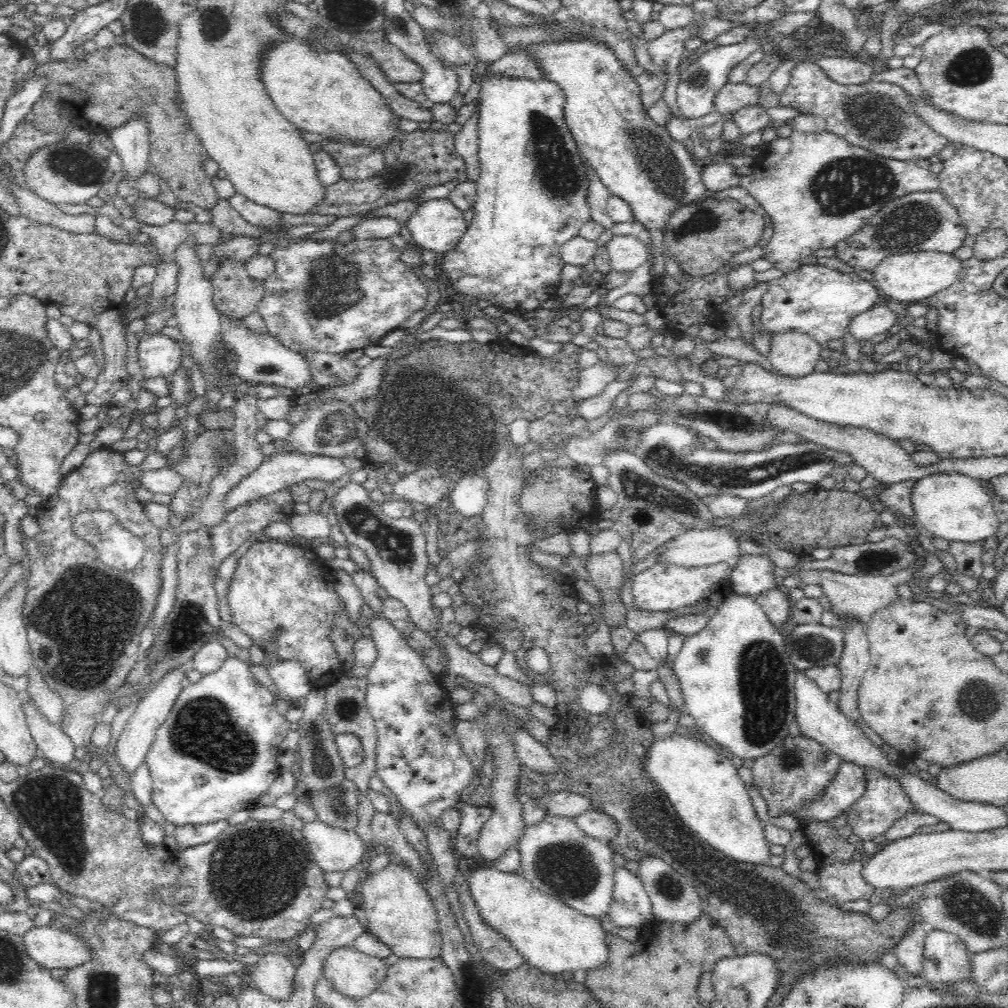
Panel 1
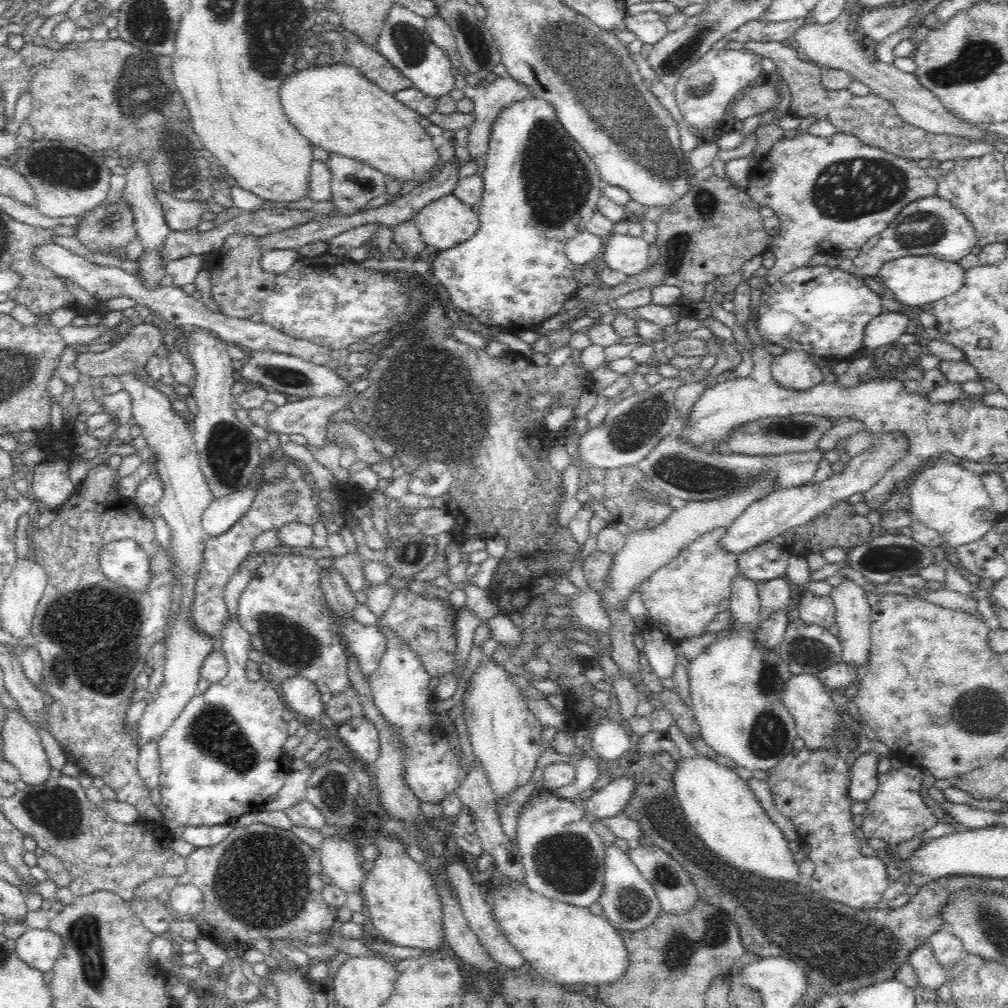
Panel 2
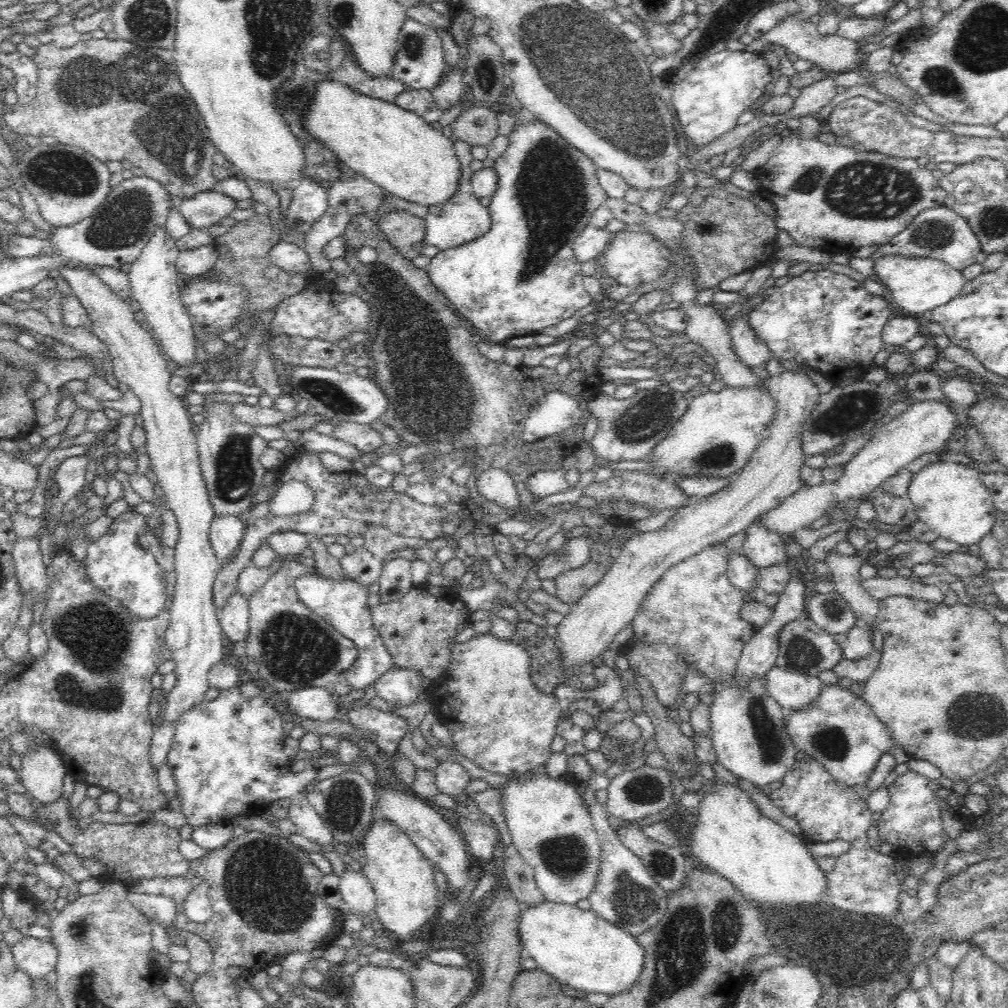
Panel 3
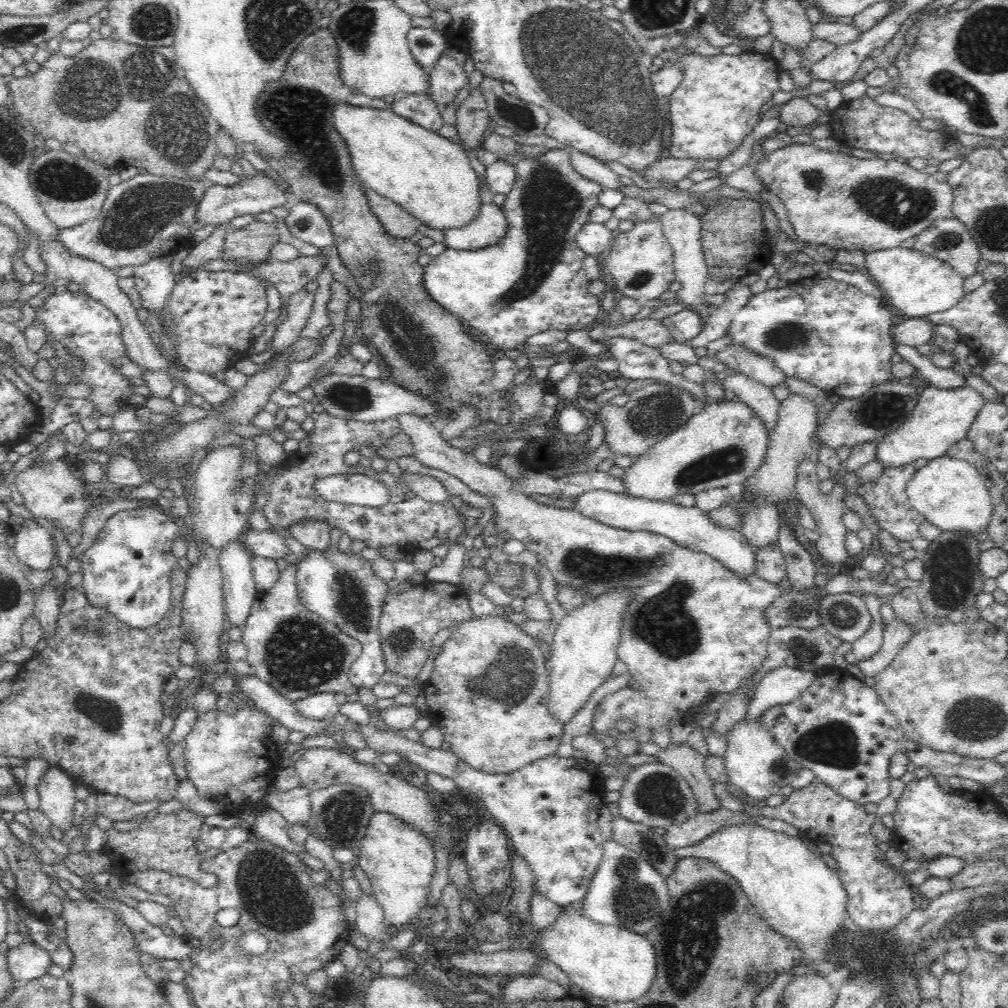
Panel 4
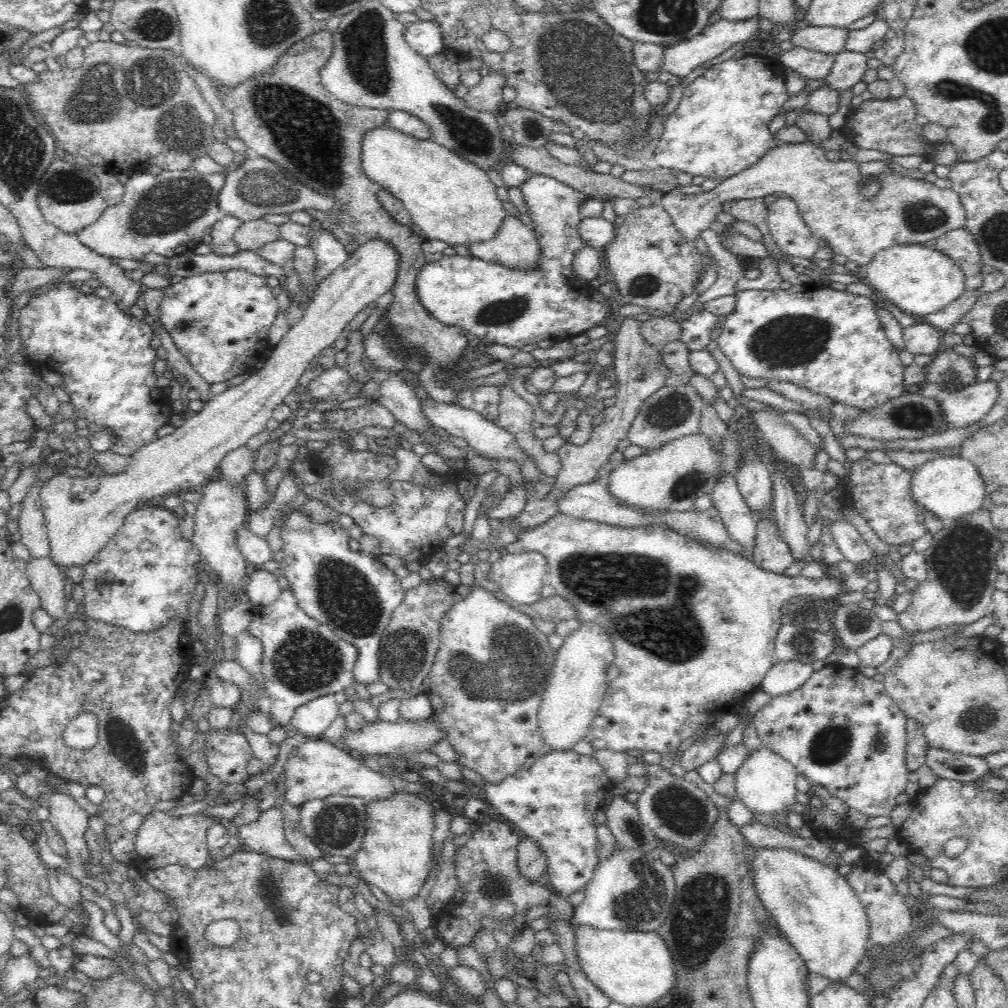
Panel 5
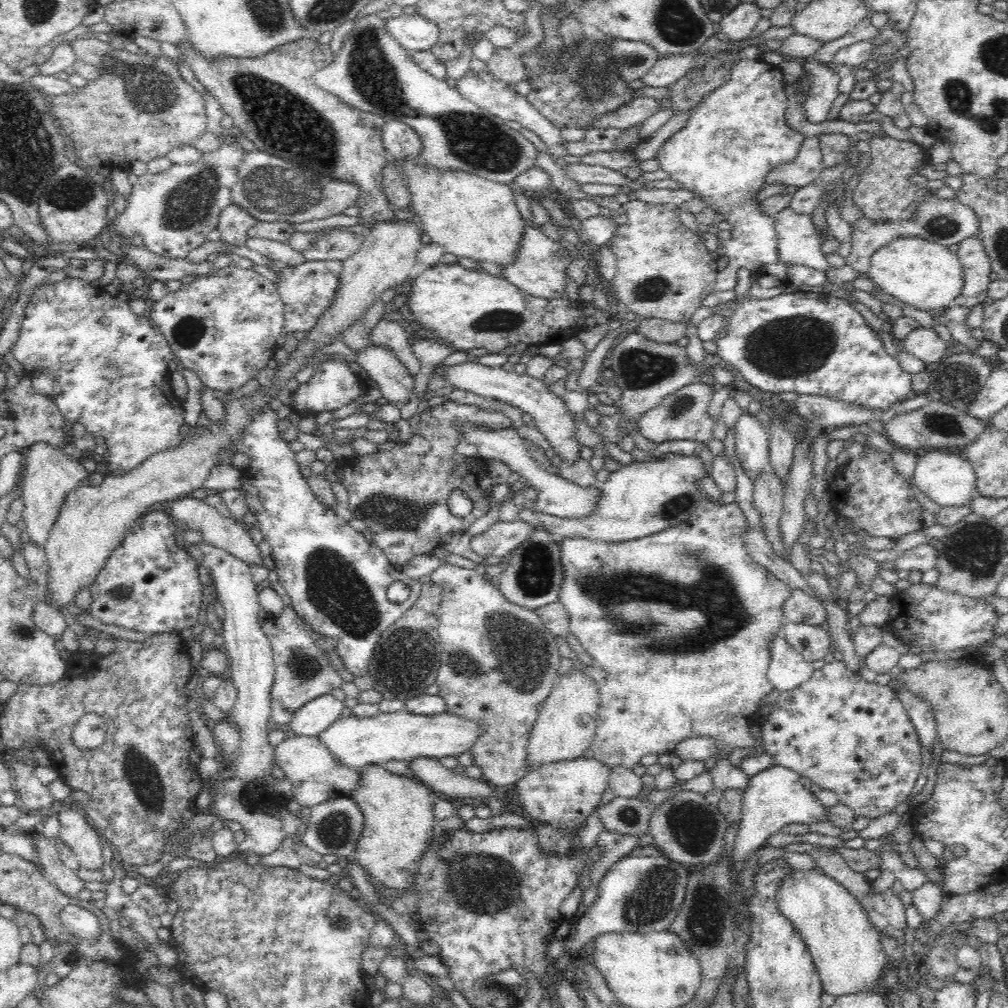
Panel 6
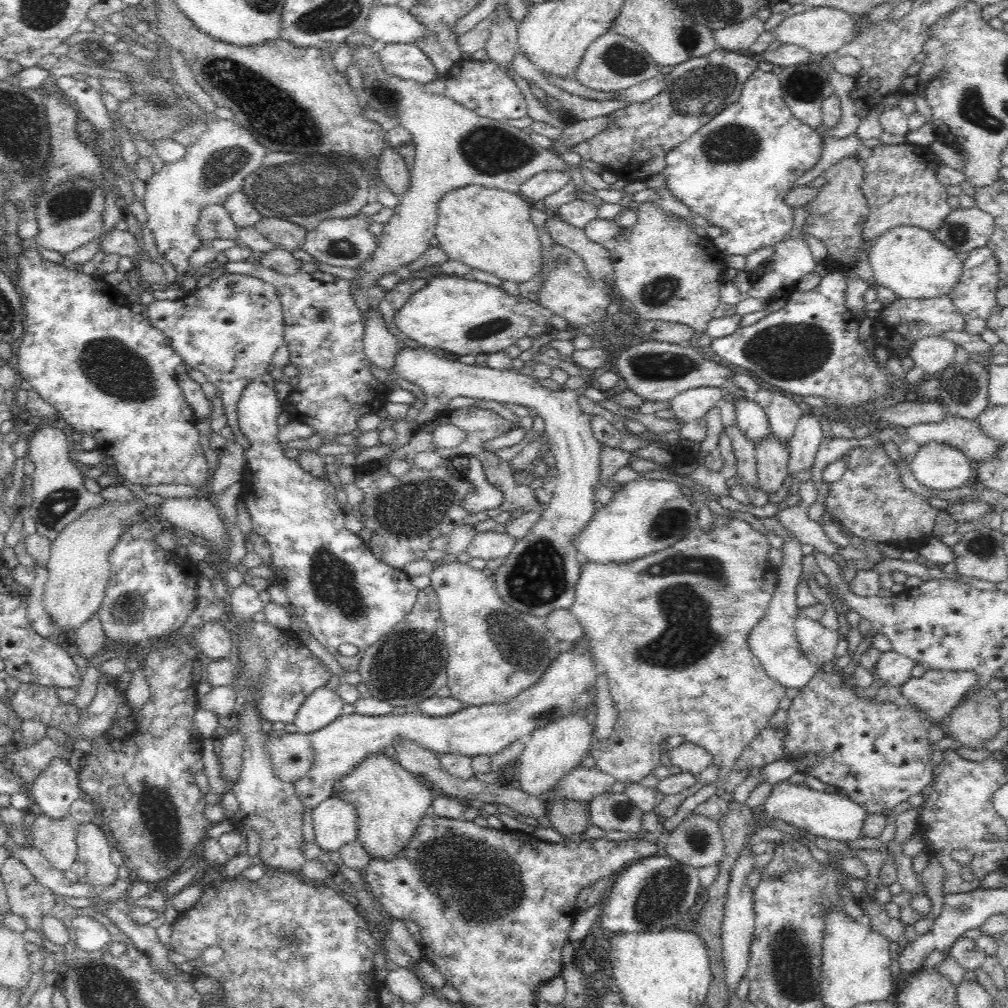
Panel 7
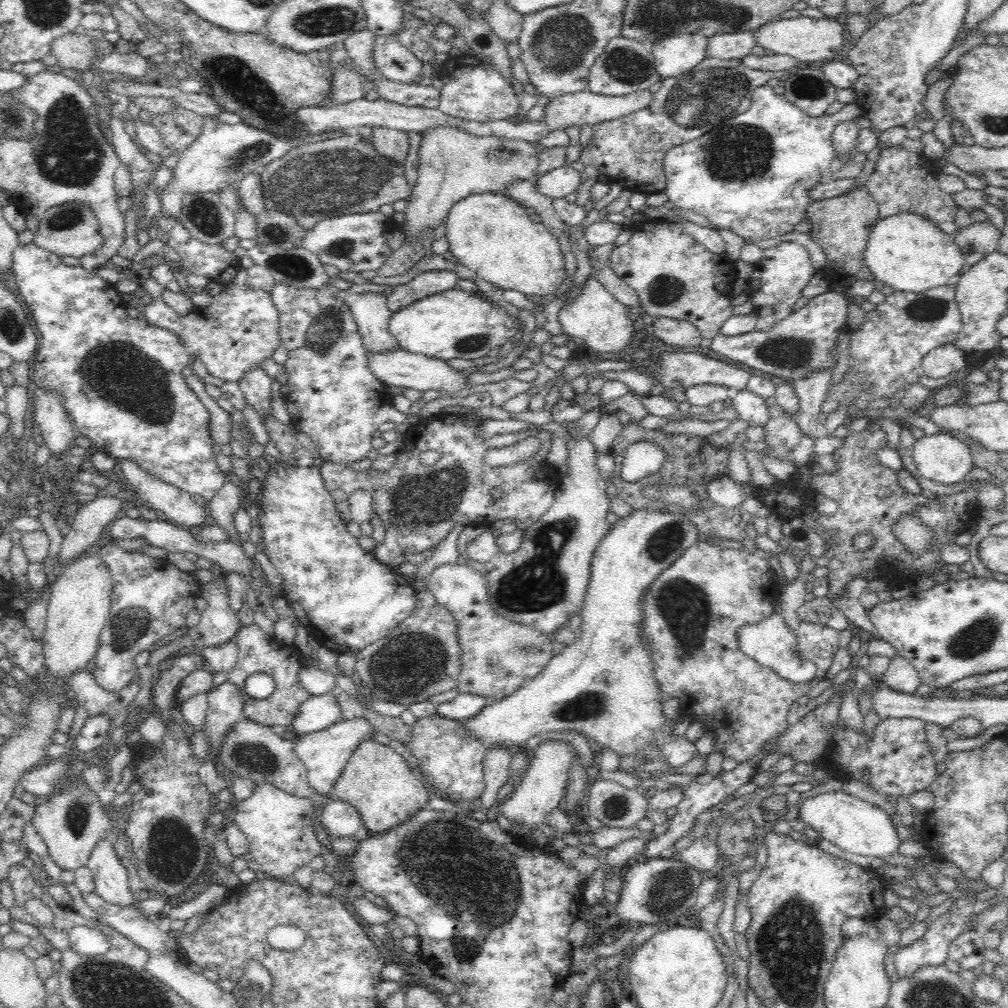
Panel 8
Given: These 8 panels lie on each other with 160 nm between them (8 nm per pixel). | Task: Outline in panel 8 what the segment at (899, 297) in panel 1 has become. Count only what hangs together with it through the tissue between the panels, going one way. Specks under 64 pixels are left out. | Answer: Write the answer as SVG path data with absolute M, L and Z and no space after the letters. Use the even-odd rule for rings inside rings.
M912 213L879 218L863 250L863 262L874 278L902 292L924 292L954 282L965 271L963 260L951 235L925 216Z

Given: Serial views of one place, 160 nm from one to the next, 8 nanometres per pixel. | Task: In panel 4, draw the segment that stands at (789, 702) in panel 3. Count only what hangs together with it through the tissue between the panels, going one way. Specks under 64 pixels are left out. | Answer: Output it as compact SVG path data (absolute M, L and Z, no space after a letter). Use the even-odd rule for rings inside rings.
M788 666L768 672L762 678L753 701L748 704L744 719L748 723L753 723L761 718L764 710L796 700L817 677L818 674L815 672Z

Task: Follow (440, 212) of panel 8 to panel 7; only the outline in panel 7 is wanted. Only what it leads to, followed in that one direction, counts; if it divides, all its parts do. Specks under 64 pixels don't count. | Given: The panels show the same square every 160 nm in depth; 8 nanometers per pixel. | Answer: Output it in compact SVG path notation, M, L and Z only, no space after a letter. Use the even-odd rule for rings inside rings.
M381 66L380 71L364 77L363 81L365 90L356 94L359 104L367 104L374 110L394 114L400 119L401 126L413 138L415 164L408 189L399 196L394 216L377 238L378 252L366 262L366 266L357 270L358 277L352 284L372 285L380 276L400 271L425 253L430 238L435 236L440 202L450 192L480 186L518 194L522 186L540 172L568 172L567 164L551 150L536 144L528 130L512 128L505 121L477 116L472 109L452 102L444 94L426 93L420 89L421 84L388 75Z

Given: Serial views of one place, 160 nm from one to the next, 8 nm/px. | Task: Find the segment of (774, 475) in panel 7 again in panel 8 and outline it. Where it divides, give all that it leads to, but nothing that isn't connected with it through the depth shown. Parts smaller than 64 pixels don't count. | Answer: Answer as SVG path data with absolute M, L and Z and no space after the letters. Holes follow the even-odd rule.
M776 414L765 424L765 442L770 446L770 456L788 458L802 436L800 425L792 415Z

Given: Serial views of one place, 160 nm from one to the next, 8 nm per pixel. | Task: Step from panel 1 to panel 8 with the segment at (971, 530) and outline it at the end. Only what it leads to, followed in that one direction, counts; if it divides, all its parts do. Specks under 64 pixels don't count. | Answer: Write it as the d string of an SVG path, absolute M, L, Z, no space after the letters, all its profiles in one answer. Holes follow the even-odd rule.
M945 429L917 440L911 451L920 474L932 483L960 482L975 466L968 445Z

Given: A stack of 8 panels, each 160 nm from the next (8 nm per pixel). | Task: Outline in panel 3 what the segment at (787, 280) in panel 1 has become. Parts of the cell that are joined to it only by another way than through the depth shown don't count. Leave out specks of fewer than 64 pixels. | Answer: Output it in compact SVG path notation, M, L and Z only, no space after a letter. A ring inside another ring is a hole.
M825 269L820 272L807 270L800 276L792 277L784 286L776 287L764 301L754 306L746 315L746 323L754 331L754 337L772 352L774 360L808 366L834 384L840 384L851 378L862 380L865 373L876 367L874 358L885 350L883 330L891 319L892 308L887 296L868 293L858 280Z

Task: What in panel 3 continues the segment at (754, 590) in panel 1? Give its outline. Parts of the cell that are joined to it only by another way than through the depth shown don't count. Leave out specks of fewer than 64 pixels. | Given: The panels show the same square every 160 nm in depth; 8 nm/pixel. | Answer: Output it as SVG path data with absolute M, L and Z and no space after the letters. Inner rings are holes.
M757 519L752 523L745 533L742 553L754 566L766 568L766 566L778 564L786 558L784 545L787 538L768 528L761 520Z

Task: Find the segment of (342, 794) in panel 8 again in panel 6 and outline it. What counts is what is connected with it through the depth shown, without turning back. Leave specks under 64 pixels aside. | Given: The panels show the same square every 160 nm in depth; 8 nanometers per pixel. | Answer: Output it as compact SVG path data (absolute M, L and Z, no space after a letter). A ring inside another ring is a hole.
M378 764L358 771L358 786L349 798L360 807L363 826L355 848L355 858L376 885L408 889L413 882L416 858L426 850L434 832L433 806L436 795L409 775L391 773Z

